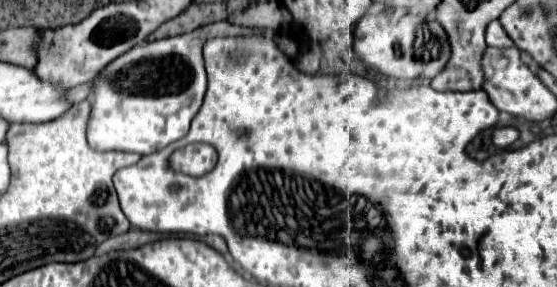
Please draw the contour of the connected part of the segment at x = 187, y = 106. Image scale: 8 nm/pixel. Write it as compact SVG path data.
M219 21L191 33L149 41L133 47L129 53L115 59L95 79L93 111L87 129L89 145L97 151L133 151L149 155L165 149L189 133L195 113L203 105L207 91L207 75L203 67L203 45L211 37L247 37L261 35L275 39L287 57L299 53L299 41L271 29L243 27L229 21Z

